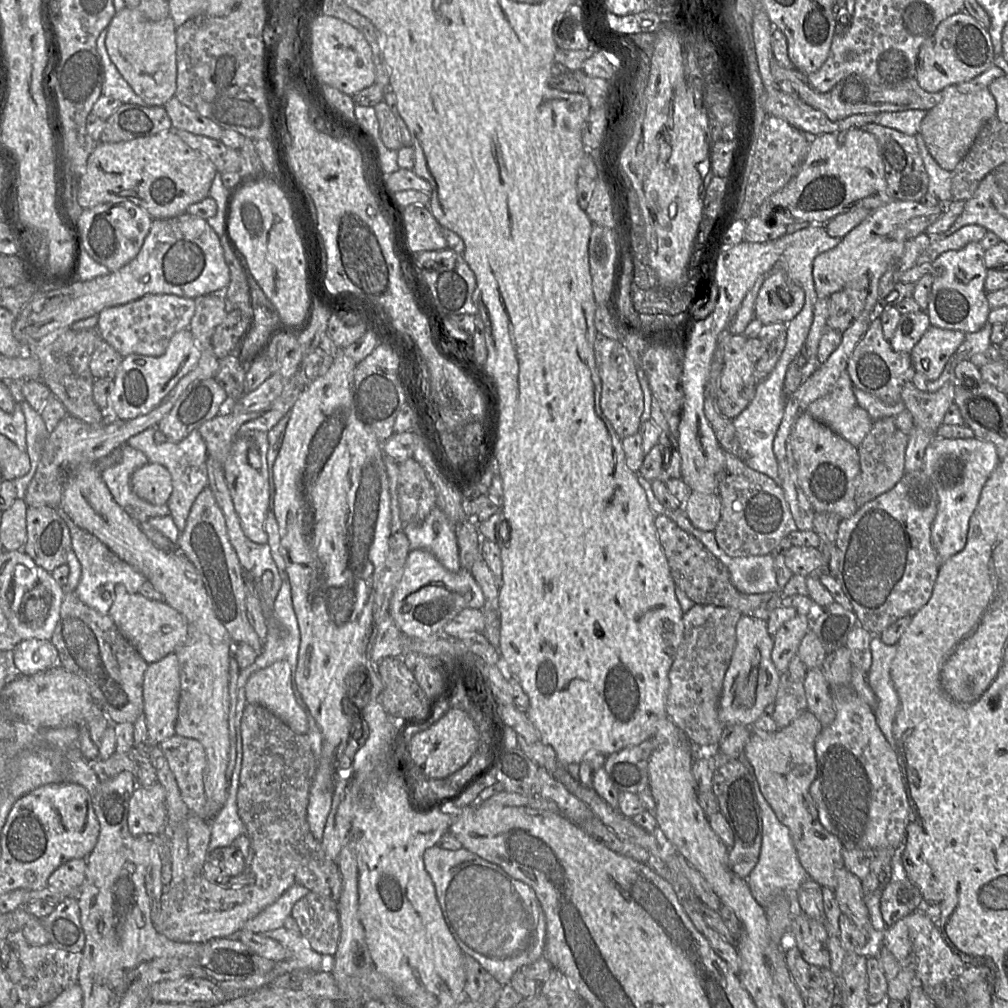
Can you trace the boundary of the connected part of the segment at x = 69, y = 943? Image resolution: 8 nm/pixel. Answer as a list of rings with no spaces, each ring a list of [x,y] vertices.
[[[66,897],[54,911],[40,920],[47,932],[48,944],[67,952],[82,952],[85,933],[80,920],[80,909],[75,897]]]

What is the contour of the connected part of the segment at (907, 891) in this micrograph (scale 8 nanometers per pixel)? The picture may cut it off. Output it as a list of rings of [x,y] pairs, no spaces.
[[[907,877],[889,881],[881,890],[880,912],[886,927],[905,918],[915,910],[924,909],[925,900],[920,889]]]

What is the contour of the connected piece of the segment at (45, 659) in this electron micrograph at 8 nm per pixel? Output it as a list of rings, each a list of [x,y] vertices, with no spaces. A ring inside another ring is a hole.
[[[27,639],[13,649],[13,659],[21,674],[33,675],[59,665],[56,647],[48,640]]]

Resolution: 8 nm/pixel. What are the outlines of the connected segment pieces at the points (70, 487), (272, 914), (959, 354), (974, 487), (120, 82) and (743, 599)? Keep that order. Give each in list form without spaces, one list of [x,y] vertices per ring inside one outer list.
[[[96,465],[81,469],[66,486],[58,508],[82,530],[95,536],[112,553],[127,562],[150,582],[163,595],[163,601],[177,610],[187,621],[188,634],[185,644],[176,651],[179,663],[180,697],[175,734],[199,741],[206,752],[204,790],[208,799],[209,814],[216,815],[228,796],[227,768],[230,760],[228,690],[230,660],[233,657],[233,641],[226,628],[217,618],[201,577],[192,563],[182,553],[167,553],[157,547],[146,535],[140,523],[133,519],[113,498],[101,472]]]
[[[294,883],[274,903],[248,920],[243,929],[252,933],[265,933],[283,927],[287,917],[291,914],[294,904],[309,892],[306,887]]]
[[[987,322],[976,332],[965,333],[965,339],[956,352],[947,362],[943,372],[936,380],[930,380],[926,391],[934,392],[940,389],[945,383],[954,380],[954,368],[963,361],[970,360],[971,356],[986,351],[992,342],[990,340],[992,324]]]
[[[934,437],[926,447],[923,470],[938,495],[938,509],[931,527],[931,539],[939,563],[948,560],[964,548],[970,518],[977,507],[986,481],[999,462],[995,445],[976,437],[964,439]]]
[[[104,28],[99,38],[97,39],[97,50],[101,56],[106,74],[102,89],[102,95],[120,100],[123,103],[133,103],[140,106],[149,106],[146,105],[145,101],[133,91],[131,86],[127,83],[127,81],[122,77],[114,64],[110,61],[105,46],[107,32],[108,28]]]
[[[656,515],[654,523],[674,582],[694,603],[733,608],[742,616],[756,617],[765,621],[774,609],[782,606],[784,596],[781,591],[763,594],[739,592],[732,584],[727,568],[697,538],[679,527],[668,516]]]

